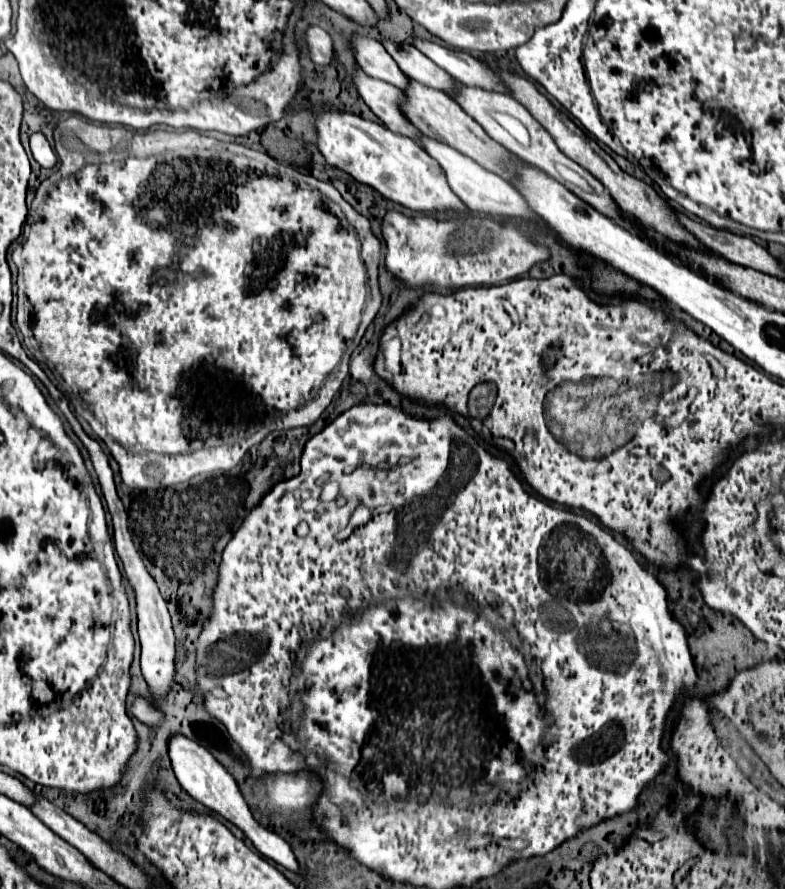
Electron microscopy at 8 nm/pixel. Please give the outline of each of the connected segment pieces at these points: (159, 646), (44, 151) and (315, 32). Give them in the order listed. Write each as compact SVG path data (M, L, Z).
M70 425L72 431L78 435L78 439L84 443L84 447L88 449L90 453L90 459L92 459L92 465L96 469L96 475L98 475L98 483L102 487L102 493L104 493L104 499L108 503L108 511L112 515L112 527L114 527L114 547L116 547L116 553L124 565L124 573L128 577L128 583L132 585L134 589L134 597L136 597L136 615L138 615L138 635L140 635L140 645L142 645L142 657L140 657L140 667L142 667L142 675L152 691L152 699L158 701L162 699L164 695L168 695L168 685L172 683L172 677L174 677L174 631L172 631L172 623L170 623L170 615L168 615L168 609L166 609L166 603L156 587L156 581L150 577L150 573L146 571L144 563L142 563L142 557L138 555L134 543L132 543L132 535L128 531L128 512L122 505L118 493L116 493L116 485L114 485L114 473L108 465L108 457L106 453L102 451L100 443L90 439L80 425Z
M34 133L34 135L30 137L30 149L32 149L34 159L36 159L36 161L38 161L42 167L52 169L52 167L56 165L58 157L56 157L54 149L50 147L48 139L46 139L42 133Z
M310 25L304 31L306 37L306 47L308 47L308 55L316 65L328 65L332 59L332 39L330 35L320 29L318 25Z

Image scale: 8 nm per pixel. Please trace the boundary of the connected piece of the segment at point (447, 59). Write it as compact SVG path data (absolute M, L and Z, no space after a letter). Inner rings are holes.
M416 37L414 45L428 59L432 59L438 67L448 71L460 83L472 85L472 87L492 89L492 91L498 91L498 93L508 93L506 87L500 83L500 79L490 69L486 69L478 59L474 59L472 55L468 55L464 51L458 51L458 49L436 45L436 43L432 43L428 39L422 39L422 37Z

